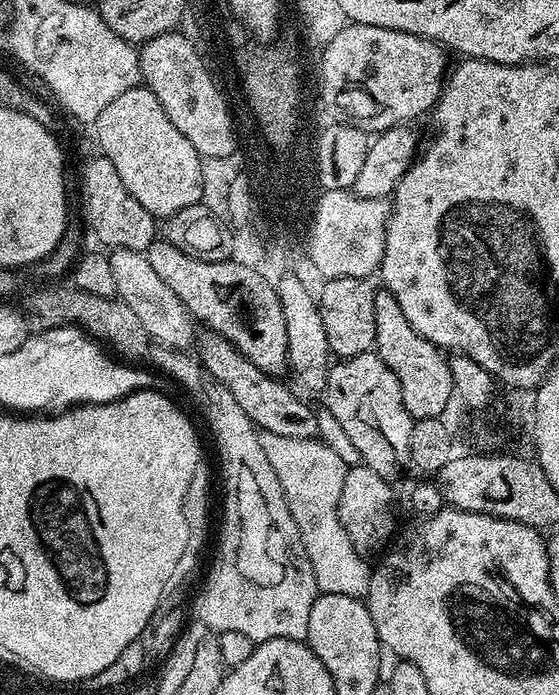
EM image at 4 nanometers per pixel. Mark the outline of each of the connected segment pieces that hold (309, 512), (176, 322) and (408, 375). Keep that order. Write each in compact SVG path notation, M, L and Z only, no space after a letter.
M257 431L257 436L263 452L266 453L266 459L269 460L270 466L274 466L274 474L278 474L278 482L282 482L286 506L290 506L290 514L298 526L298 534L302 534L302 546L306 550L306 558L310 558L317 589L326 594L367 597L372 568L367 564L369 561L354 550L342 522L339 521L339 498L348 468L320 438L282 438L278 434L261 431Z
M113 248L107 253L107 257L110 271L114 273L116 296L126 302L126 306L130 306L130 310L134 310L135 316L142 321L142 326L146 326L149 341L177 350L188 350L191 344L193 347L198 336L197 329L192 329L194 321L178 294L174 294L174 290L170 290L170 286L166 286L162 278L158 278L158 273L150 266L147 255L138 250Z
M387 290L377 291L374 298L374 326L374 351L382 358L382 362L386 362L386 366L390 366L390 370L394 370L394 378L398 378L398 386L402 386L402 402L412 419L443 417L448 403L454 400L449 357L437 344L422 338L422 334L418 334L410 322L406 322L406 314L402 314L398 298L394 298L394 294Z

